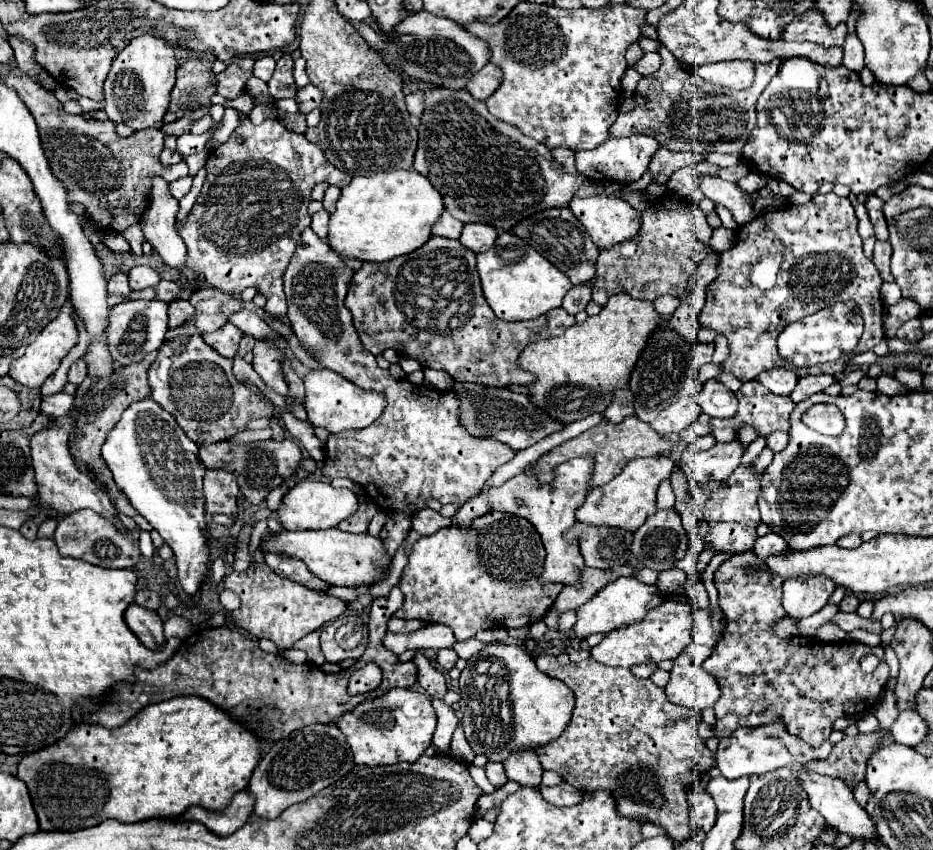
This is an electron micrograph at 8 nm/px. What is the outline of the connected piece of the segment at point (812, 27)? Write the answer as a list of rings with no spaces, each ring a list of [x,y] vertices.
[[[810,9],[808,13],[796,17],[782,33],[784,41],[814,41],[824,47],[844,45],[846,37],[848,37],[846,23],[836,25],[836,29],[828,29],[824,15],[816,13],[816,9]]]

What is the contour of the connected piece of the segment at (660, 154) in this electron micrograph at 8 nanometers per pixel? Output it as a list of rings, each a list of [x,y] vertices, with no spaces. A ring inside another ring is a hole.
[[[658,147],[648,169],[652,171],[656,183],[666,183],[674,171],[678,171],[686,165],[694,165],[700,159],[702,159],[702,155],[696,155],[696,153],[672,153],[670,149],[666,151],[664,147]]]

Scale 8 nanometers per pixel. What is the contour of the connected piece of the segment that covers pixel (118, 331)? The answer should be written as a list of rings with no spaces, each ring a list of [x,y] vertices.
[[[138,299],[124,301],[112,307],[110,325],[108,325],[108,343],[110,353],[120,365],[130,365],[142,361],[148,353],[160,349],[164,335],[168,331],[168,303],[158,299]]]

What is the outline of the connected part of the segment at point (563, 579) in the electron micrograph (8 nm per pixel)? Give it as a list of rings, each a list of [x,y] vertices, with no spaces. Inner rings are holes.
[[[574,457],[574,459],[568,459],[566,463],[560,463],[558,469],[554,469],[554,479],[550,483],[542,485],[536,469],[532,465],[530,469],[524,469],[516,477],[508,479],[504,485],[486,487],[482,493],[470,497],[464,505],[460,505],[460,509],[452,517],[450,525],[464,529],[472,523],[472,519],[486,515],[490,511],[506,511],[510,515],[520,515],[536,527],[536,531],[542,537],[544,549],[546,549],[544,573],[540,575],[540,579],[546,583],[558,581],[564,585],[578,583],[578,569],[584,567],[584,561],[578,551],[578,539],[568,541],[564,537],[564,531],[572,529],[572,525],[576,523],[574,513],[584,503],[584,497],[588,493],[590,479],[592,479],[592,469],[594,469],[594,457],[580,457],[580,459]]]

